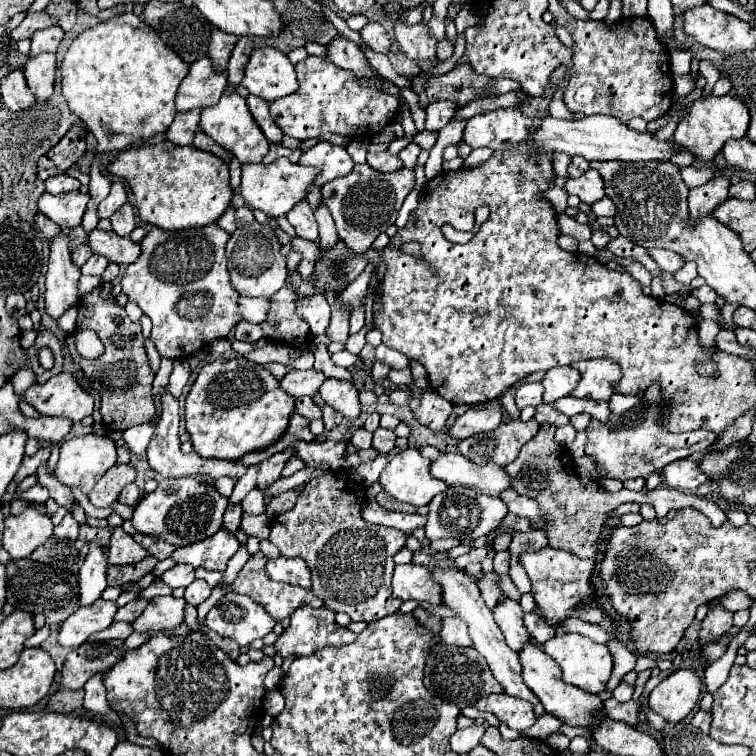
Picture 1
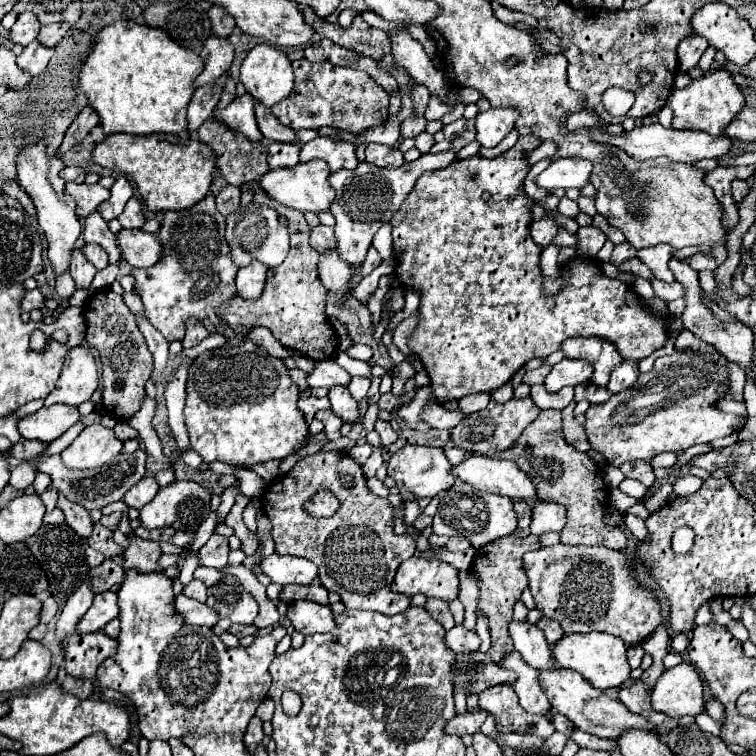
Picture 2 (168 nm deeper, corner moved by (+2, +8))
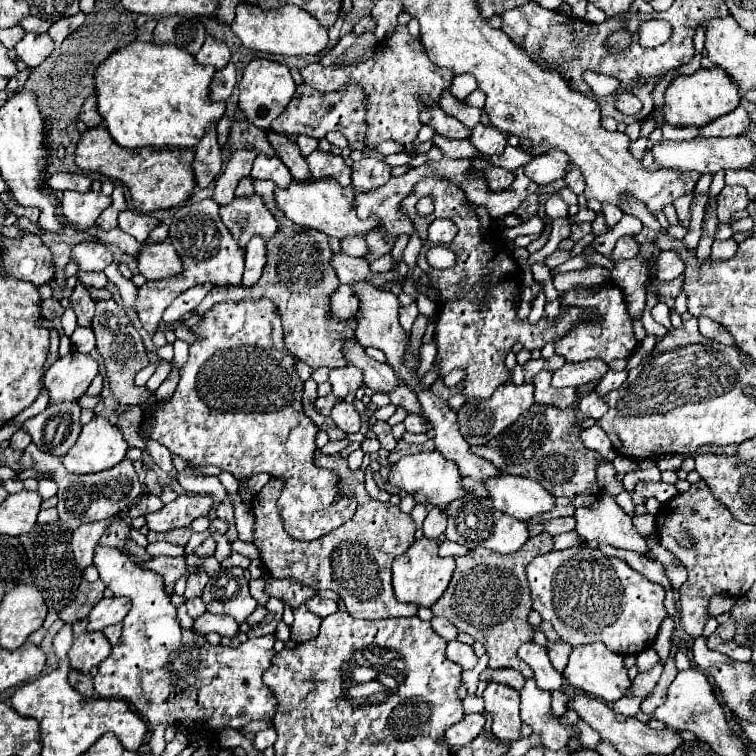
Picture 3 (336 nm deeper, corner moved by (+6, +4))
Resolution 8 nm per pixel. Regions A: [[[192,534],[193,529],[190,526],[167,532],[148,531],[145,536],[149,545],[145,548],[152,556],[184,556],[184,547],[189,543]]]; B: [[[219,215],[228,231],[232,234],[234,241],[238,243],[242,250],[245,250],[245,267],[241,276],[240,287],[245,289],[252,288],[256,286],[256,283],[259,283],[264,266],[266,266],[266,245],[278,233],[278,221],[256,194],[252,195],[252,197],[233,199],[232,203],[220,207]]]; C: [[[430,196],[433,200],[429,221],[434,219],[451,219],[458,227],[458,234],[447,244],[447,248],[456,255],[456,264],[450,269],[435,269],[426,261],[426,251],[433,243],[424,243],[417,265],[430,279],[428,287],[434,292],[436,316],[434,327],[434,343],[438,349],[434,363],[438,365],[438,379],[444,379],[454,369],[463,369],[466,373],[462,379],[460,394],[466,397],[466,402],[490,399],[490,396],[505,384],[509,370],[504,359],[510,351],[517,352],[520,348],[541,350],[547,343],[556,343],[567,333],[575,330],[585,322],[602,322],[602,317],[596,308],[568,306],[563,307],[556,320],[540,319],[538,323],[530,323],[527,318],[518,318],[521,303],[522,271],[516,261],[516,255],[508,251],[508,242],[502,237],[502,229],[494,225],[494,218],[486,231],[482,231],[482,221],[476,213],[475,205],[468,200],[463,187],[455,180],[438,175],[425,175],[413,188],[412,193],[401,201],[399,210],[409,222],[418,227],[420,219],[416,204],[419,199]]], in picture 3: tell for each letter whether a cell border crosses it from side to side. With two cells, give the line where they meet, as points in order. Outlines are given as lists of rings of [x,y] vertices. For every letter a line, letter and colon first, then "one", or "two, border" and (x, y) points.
A: two, border (148, 543), (166, 540), (184, 546)
B: two, border (266, 244), (260, 237), (253, 237), (247, 243), (245, 249)
C: one

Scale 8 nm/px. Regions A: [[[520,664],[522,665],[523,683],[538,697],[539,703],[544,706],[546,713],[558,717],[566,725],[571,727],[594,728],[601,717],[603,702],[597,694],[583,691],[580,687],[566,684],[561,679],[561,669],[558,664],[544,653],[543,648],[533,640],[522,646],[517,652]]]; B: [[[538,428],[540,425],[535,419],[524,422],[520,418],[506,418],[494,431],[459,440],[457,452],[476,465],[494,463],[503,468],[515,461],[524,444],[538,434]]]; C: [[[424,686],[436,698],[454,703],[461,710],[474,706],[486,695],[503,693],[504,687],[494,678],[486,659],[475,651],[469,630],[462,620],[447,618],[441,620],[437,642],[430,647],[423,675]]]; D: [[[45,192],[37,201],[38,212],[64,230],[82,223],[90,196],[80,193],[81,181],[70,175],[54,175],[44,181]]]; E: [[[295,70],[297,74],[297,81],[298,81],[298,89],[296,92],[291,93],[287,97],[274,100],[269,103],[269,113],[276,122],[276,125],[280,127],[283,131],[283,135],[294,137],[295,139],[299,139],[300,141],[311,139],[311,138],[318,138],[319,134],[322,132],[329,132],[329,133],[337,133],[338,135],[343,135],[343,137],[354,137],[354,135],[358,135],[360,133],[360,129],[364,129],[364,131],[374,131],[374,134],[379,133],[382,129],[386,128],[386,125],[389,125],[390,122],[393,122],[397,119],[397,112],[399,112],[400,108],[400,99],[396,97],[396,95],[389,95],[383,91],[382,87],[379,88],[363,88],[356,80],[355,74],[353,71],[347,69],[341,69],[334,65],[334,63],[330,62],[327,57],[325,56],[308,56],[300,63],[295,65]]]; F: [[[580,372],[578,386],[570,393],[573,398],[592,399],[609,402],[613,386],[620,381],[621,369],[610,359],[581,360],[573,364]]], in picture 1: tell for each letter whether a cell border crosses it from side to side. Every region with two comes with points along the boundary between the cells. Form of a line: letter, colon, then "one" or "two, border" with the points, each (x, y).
A: one
B: one
C: two, border (438, 639), (440, 638), (451, 645), (472, 646)
D: two, border (77, 190), (57, 193), (45, 192)
E: one
F: one

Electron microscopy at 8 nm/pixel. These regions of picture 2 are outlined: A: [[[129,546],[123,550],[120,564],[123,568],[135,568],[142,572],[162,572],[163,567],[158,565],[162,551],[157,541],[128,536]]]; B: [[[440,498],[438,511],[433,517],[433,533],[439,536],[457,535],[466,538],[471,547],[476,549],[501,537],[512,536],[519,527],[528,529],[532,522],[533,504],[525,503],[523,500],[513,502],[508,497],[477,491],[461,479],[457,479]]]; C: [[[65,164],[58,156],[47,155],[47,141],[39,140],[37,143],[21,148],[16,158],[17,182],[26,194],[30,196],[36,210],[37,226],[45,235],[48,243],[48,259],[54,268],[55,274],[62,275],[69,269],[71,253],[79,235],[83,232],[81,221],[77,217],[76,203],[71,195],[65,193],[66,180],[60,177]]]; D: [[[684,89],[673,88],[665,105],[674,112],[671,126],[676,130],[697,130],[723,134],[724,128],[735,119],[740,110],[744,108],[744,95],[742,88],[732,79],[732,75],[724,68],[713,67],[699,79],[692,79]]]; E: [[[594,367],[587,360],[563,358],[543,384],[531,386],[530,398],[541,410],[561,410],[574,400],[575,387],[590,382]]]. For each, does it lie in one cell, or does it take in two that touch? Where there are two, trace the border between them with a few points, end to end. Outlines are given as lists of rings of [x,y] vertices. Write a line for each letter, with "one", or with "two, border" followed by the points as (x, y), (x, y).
A: one
B: two, border (513, 502), (512, 508), (517, 516), (518, 527)
C: one
D: one
E: two, border (543, 383), (549, 391), (557, 391), (567, 384), (574, 388)

